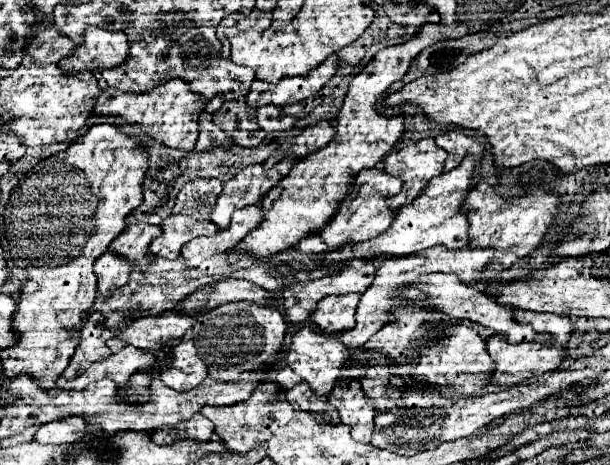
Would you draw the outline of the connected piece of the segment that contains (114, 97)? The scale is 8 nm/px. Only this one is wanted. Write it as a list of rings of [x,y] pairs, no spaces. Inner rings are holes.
[[[172,79],[158,83],[152,91],[140,93],[140,95],[128,95],[122,91],[116,91],[108,87],[102,91],[94,103],[94,113],[98,115],[124,115],[128,117],[128,123],[136,123],[142,127],[142,133],[152,135],[162,145],[192,151],[196,137],[198,137],[198,117],[206,107],[206,99],[202,95],[196,95],[190,91],[188,83],[182,79]]]

